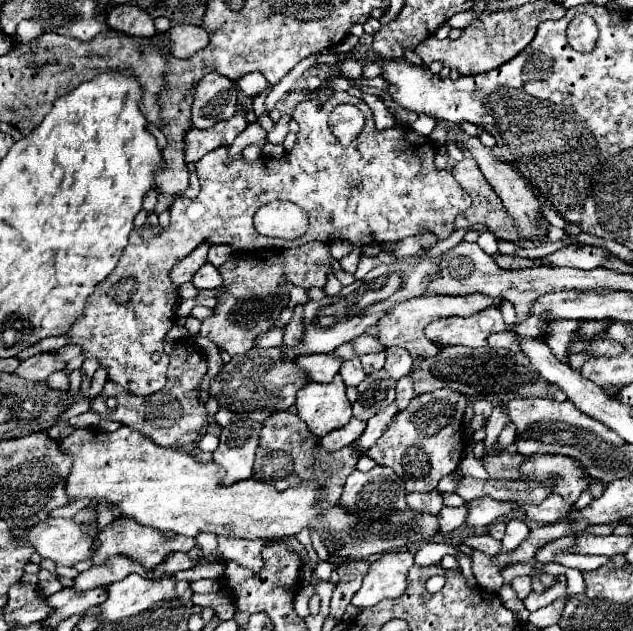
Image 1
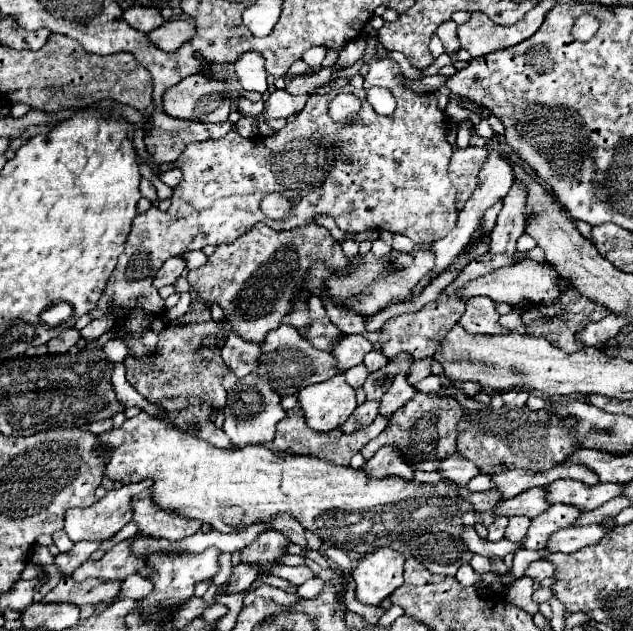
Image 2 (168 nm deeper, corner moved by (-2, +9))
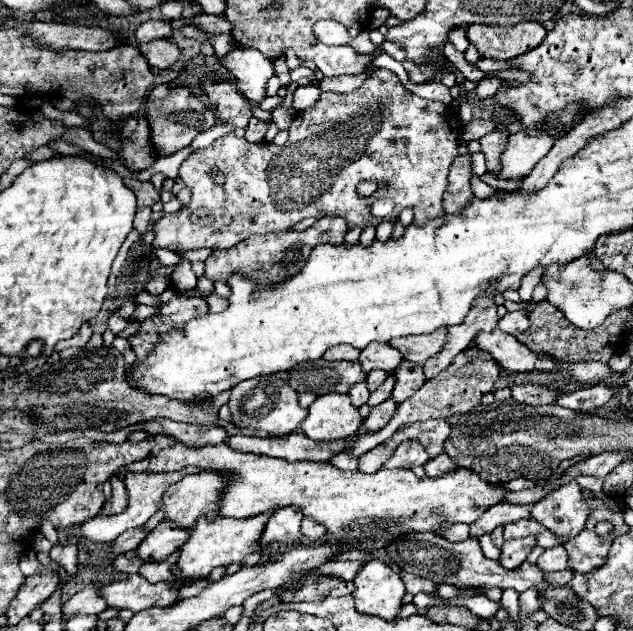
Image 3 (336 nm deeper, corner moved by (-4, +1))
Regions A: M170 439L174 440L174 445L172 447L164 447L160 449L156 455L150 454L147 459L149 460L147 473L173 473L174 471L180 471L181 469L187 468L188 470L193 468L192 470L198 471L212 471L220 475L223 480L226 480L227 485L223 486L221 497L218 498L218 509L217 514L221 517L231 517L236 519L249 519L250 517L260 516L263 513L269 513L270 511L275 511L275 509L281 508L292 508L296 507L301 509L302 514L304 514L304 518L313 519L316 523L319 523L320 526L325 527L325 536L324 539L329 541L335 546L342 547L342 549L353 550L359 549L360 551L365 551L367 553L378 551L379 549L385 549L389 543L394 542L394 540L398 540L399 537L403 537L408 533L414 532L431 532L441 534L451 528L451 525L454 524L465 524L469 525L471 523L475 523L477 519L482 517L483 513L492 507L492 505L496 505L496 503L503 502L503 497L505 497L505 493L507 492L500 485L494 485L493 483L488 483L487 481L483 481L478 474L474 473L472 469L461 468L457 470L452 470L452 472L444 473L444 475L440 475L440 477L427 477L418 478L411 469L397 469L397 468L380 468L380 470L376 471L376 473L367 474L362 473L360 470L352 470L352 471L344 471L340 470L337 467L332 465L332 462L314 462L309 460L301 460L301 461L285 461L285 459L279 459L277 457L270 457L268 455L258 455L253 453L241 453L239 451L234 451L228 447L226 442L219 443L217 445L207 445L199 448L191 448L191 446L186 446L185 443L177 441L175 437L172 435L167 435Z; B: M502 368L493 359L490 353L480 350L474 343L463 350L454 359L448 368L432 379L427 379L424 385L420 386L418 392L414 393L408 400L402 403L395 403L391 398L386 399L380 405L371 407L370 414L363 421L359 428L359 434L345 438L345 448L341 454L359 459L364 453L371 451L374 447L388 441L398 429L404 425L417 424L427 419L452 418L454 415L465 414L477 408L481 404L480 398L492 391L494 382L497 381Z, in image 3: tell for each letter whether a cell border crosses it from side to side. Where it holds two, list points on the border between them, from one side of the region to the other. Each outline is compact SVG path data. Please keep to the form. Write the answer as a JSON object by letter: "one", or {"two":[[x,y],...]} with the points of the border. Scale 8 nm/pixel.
{"A":"one","B":{"two":[[397,404],[390,419],[381,428],[371,432],[359,432]]}}

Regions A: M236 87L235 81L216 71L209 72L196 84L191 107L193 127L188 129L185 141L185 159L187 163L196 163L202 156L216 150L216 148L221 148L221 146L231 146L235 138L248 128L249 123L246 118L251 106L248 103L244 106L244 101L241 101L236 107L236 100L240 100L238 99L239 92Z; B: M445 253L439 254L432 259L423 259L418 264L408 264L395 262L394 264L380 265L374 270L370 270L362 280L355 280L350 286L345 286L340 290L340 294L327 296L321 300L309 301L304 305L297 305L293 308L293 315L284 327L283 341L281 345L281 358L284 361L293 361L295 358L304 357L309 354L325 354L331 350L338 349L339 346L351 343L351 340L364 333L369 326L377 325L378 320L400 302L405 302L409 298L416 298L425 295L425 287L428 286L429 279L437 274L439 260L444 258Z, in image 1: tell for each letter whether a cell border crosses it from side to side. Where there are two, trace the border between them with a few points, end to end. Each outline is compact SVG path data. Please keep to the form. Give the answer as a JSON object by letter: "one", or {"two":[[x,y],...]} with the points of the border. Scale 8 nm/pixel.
{"A":{"two":[[237,107],[228,119],[216,121],[207,128],[193,127]]},"B":{"two":[[303,305],[303,331],[300,334],[299,340],[293,345],[284,345]]}}

